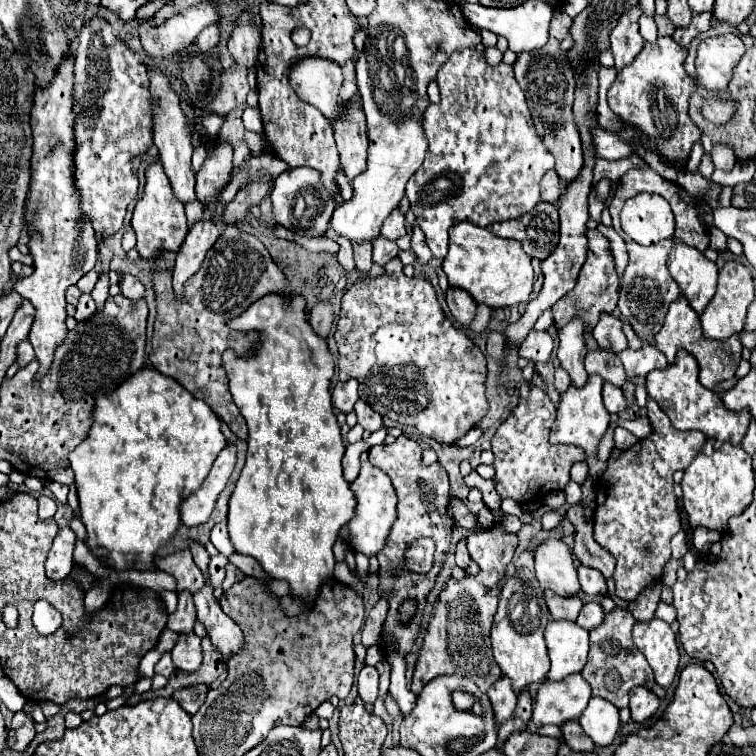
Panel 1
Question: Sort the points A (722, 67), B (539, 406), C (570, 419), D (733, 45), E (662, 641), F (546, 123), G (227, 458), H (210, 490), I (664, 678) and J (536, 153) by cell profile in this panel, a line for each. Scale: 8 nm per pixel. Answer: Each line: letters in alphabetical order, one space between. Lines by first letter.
A D
B
C
E I
F
G H
J

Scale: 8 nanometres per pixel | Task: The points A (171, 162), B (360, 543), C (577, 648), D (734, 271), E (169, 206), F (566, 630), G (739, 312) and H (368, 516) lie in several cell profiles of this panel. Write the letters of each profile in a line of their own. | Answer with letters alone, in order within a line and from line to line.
A
B H
C F
D G
E

